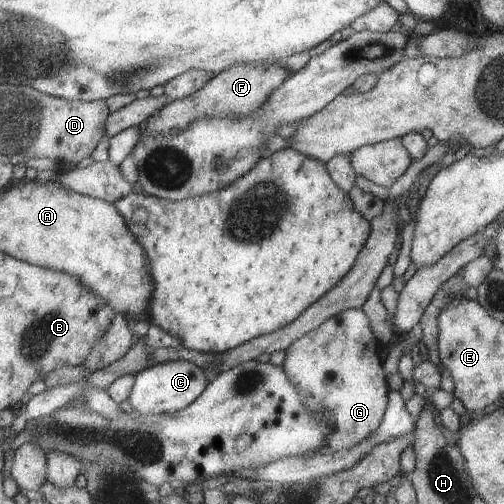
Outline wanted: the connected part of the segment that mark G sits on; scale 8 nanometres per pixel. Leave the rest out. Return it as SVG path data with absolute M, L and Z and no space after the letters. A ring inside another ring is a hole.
M360 307L332 315L285 350L282 368L299 389L305 409L318 414L331 427L325 443L315 454L306 453L306 457L350 450L380 426L390 392L381 358L382 347L370 319Z

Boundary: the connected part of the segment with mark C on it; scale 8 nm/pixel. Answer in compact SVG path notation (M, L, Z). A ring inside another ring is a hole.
M174 360L156 363L135 374L129 402L140 415L173 413L196 400L207 387L205 370L187 360Z

